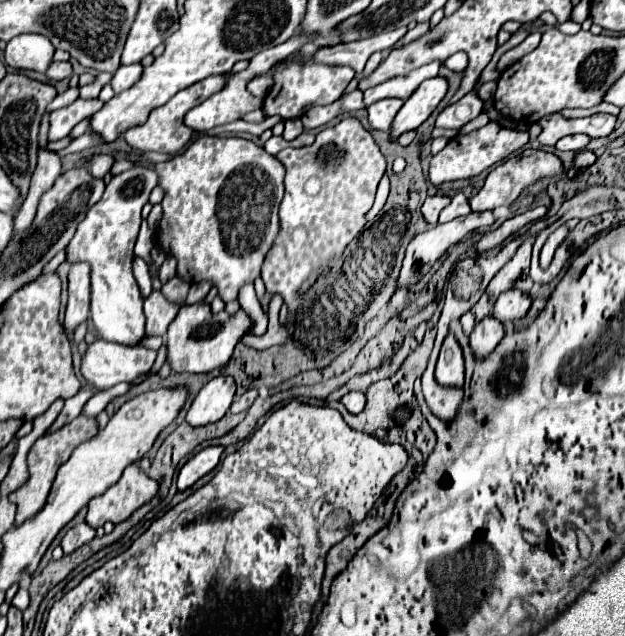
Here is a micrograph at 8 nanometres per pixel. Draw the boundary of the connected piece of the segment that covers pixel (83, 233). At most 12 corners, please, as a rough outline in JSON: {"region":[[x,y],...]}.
{"region":[[158,174],[114,176],[78,224],[68,262],[92,266],[90,318],[102,340],[138,346],[132,276],[140,212]]}

